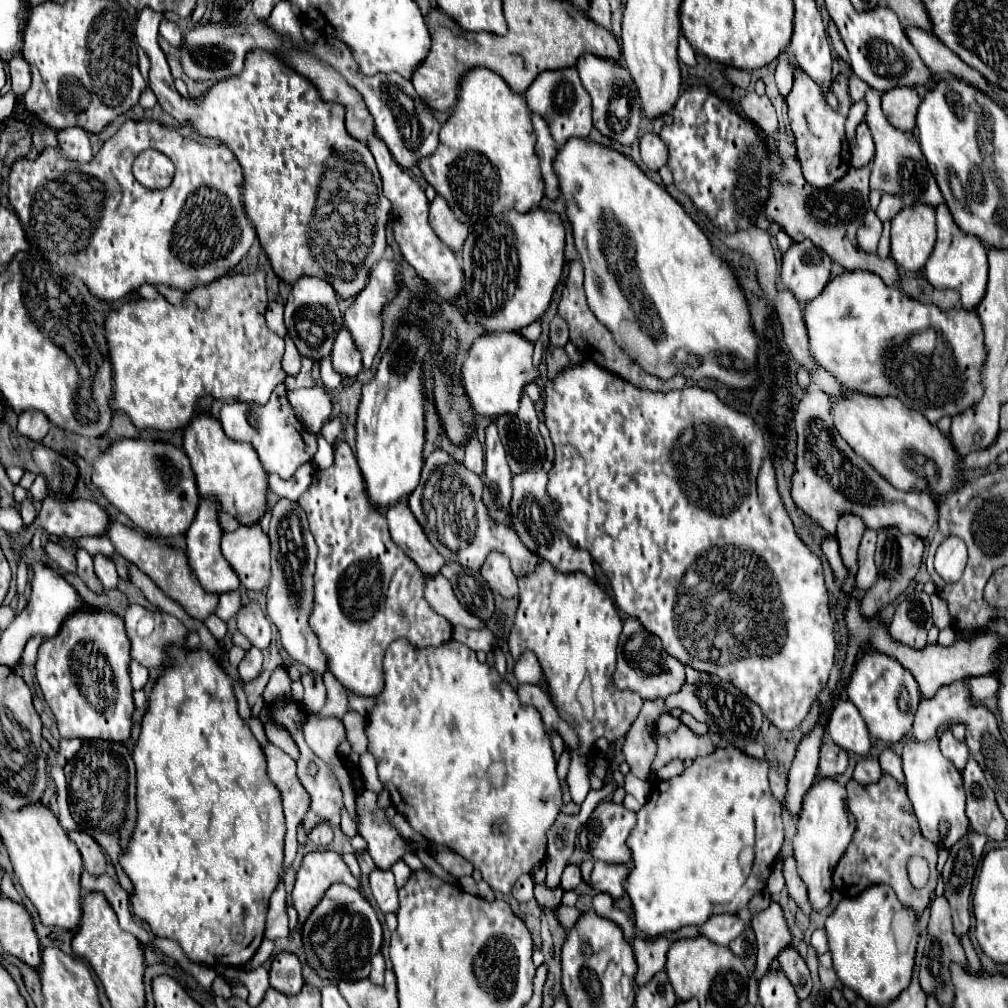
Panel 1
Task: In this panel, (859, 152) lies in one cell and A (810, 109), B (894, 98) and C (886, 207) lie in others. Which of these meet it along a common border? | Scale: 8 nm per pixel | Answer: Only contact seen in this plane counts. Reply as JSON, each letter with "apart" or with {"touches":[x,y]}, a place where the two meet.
{"A":{"touches":[848,154]},"B":"apart","C":"apart"}

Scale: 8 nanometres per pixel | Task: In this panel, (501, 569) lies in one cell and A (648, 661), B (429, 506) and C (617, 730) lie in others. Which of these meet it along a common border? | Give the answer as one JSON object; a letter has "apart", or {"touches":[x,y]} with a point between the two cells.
{"A":"apart","B":{"touches":[505,555]},"C":{"touches":[517,587]}}

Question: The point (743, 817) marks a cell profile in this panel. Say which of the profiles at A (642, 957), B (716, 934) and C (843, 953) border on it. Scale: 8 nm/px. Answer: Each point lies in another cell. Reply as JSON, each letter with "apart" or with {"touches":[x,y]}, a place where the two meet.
{"A":{"touches":[645,937]},"B":{"touches":[718,915]},"C":"apart"}

